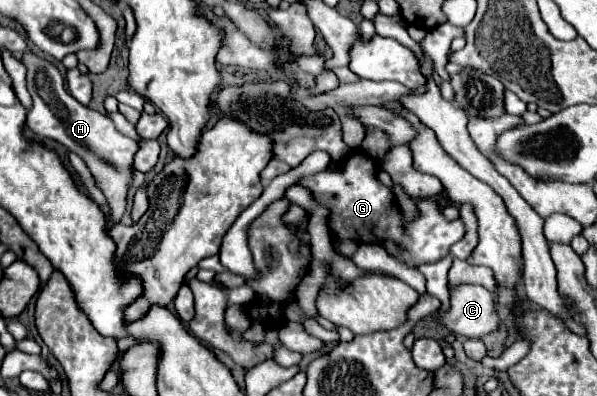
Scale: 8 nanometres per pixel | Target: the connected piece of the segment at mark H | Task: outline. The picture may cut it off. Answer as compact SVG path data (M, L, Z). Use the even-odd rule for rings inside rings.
M25 51L21 61L27 69L27 89L33 97L33 107L27 113L27 127L39 137L65 145L85 161L97 187L109 201L111 221L119 221L127 207L127 191L133 181L133 157L139 151L139 143L121 135L107 115L101 115L73 99L65 87L63 73L51 61L37 57L31 51Z

